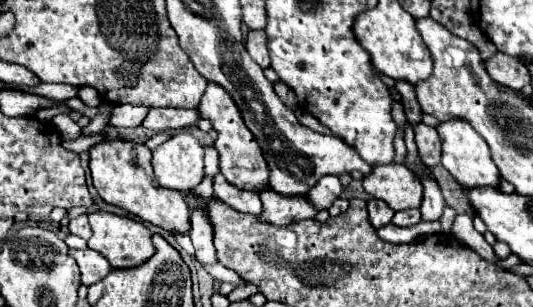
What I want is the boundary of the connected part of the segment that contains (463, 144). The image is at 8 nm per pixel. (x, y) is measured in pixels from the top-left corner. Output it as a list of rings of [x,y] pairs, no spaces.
[[[449,120],[437,126],[443,154],[441,154],[441,164],[449,170],[449,174],[455,178],[455,182],[463,188],[475,188],[475,186],[491,186],[499,188],[499,170],[491,160],[489,148],[485,140],[465,122],[465,120]]]

